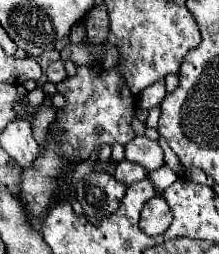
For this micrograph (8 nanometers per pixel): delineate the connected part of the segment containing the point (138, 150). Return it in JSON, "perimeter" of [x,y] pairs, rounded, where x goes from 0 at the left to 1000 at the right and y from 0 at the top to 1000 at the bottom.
{"perimeter":[[[612,539],[566,594],[575,634],[630,642],[648,657],[667,657],[676,673],[721,665],[721,650],[749,650],[749,610],[740,610],[740,579],[721,571],[721,555],[685,555],[676,539]]]}

